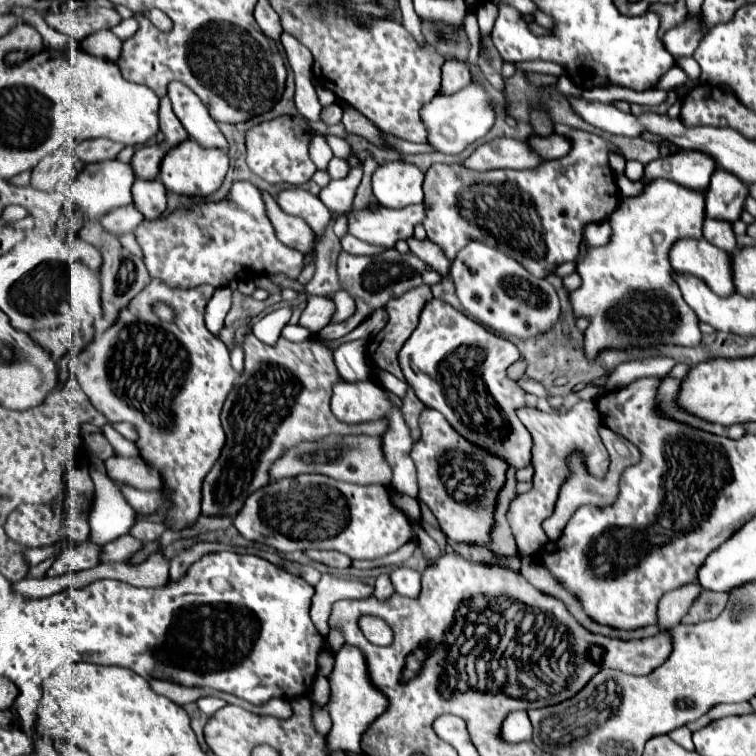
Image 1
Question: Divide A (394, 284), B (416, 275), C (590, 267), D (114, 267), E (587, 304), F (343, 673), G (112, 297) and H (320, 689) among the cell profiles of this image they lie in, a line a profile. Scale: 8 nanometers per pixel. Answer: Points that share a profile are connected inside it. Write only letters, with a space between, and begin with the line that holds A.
A B
C E
D G
F
H

